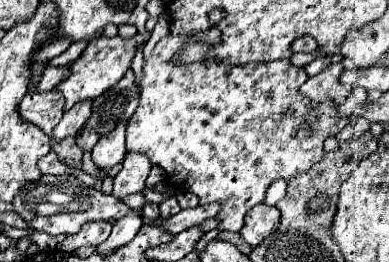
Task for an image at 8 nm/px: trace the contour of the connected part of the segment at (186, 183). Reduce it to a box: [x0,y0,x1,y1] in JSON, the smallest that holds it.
[126,27,342,233]

